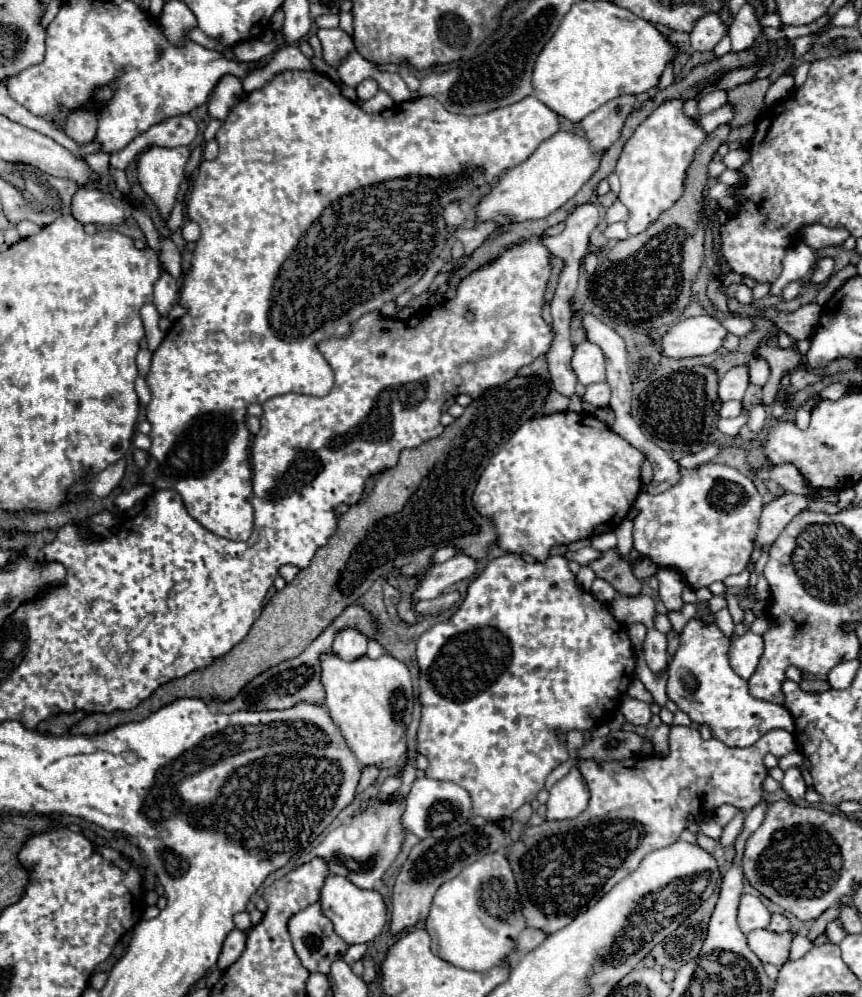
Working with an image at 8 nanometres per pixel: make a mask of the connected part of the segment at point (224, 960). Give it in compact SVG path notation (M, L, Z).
M233 928L223 942L223 950L221 950L221 956L217 962L219 970L227 970L243 954L243 944L245 944L245 932Z

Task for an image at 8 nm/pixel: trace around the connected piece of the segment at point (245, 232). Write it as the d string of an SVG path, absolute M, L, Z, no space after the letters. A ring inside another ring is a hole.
M287 70L287 72L281 72L277 74L265 88L261 90L255 90L251 94L247 94L233 110L231 114L227 116L225 124L219 128L219 132L215 134L217 142L219 142L219 156L215 160L203 160L201 162L201 172L197 172L195 180L193 180L193 188L191 188L191 200L187 200L187 216L191 222L197 222L199 228L201 228L201 240L197 242L197 248L193 252L193 262L191 262L191 272L185 274L185 280L183 280L183 288L181 288L181 298L179 298L179 304L187 308L187 314L179 320L179 330L177 330L177 322L171 326L171 330L167 332L163 344L157 348L157 352L153 354L153 364L151 364L151 402L147 406L147 420L151 422L151 448L149 448L149 466L143 468L143 474L141 474L141 480L147 482L147 484L153 484L155 488L169 488L169 490L177 490L181 496L183 496L183 502L187 504L187 512L199 522L203 524L209 532L217 534L217 536L223 536L223 538L229 538L229 540L247 540L253 532L253 508L249 504L249 498L251 498L251 468L249 468L249 430L245 428L245 414L247 414L247 406L251 402L265 402L273 396L281 396L281 394L287 394L287 392L297 392L297 394L311 394L311 396L327 396L335 384L335 374L329 366L329 362L323 358L323 354L317 350L317 342L323 340L323 338L331 338L331 336L345 336L349 334L351 330L351 324L365 312L369 310L379 310L387 300L395 300L403 290L407 290L409 286L413 286L423 274L425 270L431 266L433 260L429 260L429 256L437 256L445 244L445 236L447 236L447 230L445 230L445 224L443 224L443 218L441 218L441 210L445 208L445 202L451 202L451 200L459 200L459 198L465 198L471 190L483 186L483 184L489 184L493 182L503 170L507 168L513 168L517 164L521 164L523 160L527 160L535 148L545 142L547 138L551 138L555 132L559 130L559 122L557 122L557 114L553 110L549 110L541 100L537 100L535 96L527 96L523 98L521 102L515 102L511 106L505 106L505 108L499 108L499 110L493 110L489 114L481 114L477 118L461 118L461 114L449 114L435 98L415 98L415 100L409 100L409 102L401 102L401 104L395 104L393 108L389 110L383 110L379 114L367 114L363 112L355 102L347 100L341 96L339 88L335 86L335 82L321 74L321 72L315 72L315 70Z

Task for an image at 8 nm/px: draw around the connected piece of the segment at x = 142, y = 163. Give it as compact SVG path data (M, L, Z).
M151 146L141 152L137 162L137 178L141 188L155 200L163 218L169 218L179 192L179 184L185 178L185 164L189 160L187 146L163 148Z

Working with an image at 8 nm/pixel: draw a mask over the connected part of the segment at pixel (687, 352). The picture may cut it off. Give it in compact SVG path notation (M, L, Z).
M695 316L673 324L657 344L661 346L661 356L685 360L717 352L725 334L727 330L713 316Z

